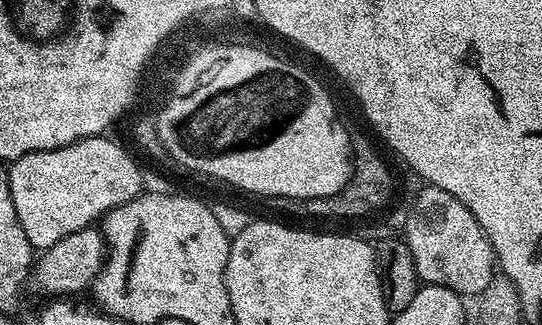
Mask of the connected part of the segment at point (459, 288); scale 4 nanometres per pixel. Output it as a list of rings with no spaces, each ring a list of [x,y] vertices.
[[[423,186],[401,236],[407,241],[409,254],[413,254],[413,266],[417,266],[423,284],[445,286],[461,297],[477,298],[497,275],[495,251],[477,218],[445,190]]]

